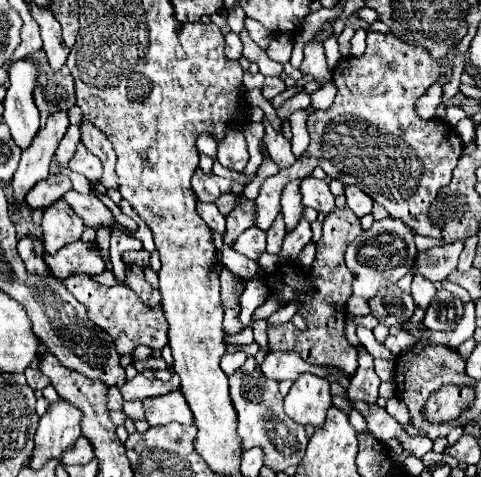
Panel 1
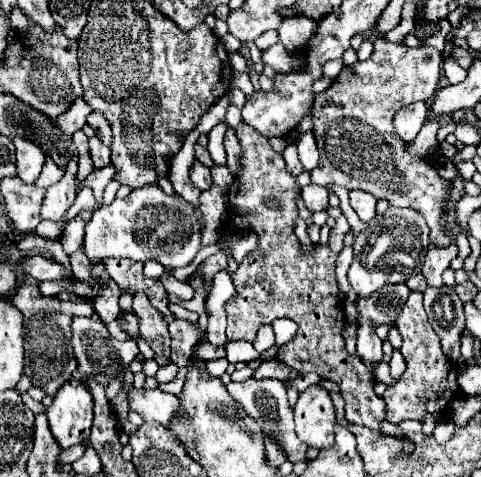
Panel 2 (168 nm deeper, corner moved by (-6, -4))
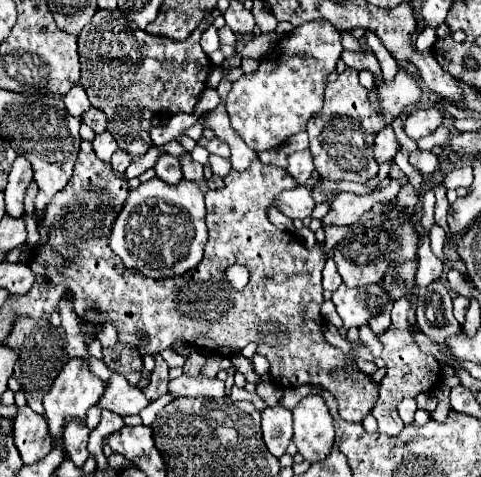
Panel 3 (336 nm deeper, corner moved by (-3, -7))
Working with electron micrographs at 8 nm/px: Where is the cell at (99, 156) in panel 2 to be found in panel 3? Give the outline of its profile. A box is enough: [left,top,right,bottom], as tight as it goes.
[93,131,119,161]

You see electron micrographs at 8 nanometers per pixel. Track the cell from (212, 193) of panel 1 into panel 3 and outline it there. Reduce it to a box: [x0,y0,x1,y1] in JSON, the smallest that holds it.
[179,153,207,191]

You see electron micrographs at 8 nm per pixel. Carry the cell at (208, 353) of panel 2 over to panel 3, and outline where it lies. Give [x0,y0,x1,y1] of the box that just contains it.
[160,349,186,368]

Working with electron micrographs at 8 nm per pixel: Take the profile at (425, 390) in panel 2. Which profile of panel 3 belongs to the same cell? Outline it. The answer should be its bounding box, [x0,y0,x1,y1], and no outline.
[371,293,439,435]

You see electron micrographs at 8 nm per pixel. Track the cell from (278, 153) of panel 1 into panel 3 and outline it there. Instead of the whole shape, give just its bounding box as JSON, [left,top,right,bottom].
[287,151,315,185]

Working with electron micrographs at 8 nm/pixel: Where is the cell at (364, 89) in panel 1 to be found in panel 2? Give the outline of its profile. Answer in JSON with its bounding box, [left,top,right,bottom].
[310,36,460,244]

